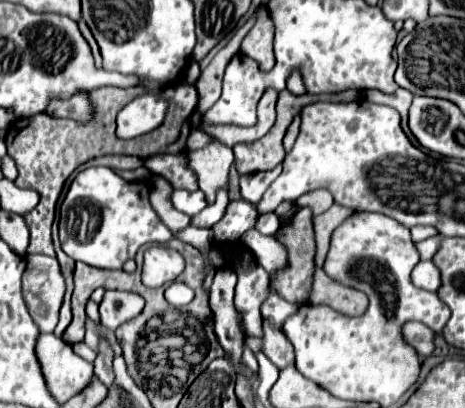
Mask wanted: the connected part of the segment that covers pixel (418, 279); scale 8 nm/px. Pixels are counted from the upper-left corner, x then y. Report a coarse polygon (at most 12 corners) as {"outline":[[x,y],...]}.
{"outline":[[420,261],[412,271],[412,283],[438,291],[440,271],[432,261]]}

